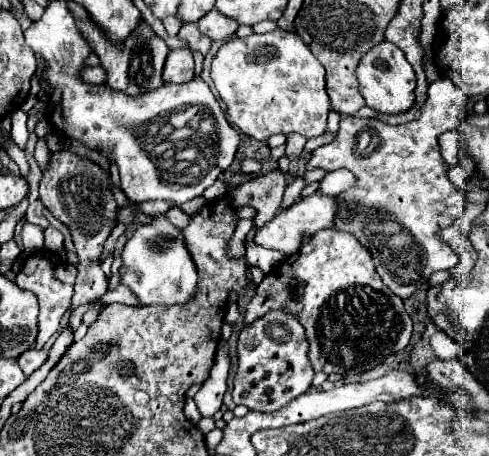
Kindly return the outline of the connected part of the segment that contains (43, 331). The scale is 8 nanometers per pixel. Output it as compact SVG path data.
M36 253L26 259L16 283L38 297L40 335L34 349L42 349L42 345L60 329L60 319L70 309L74 287L54 279L54 265L44 253Z

